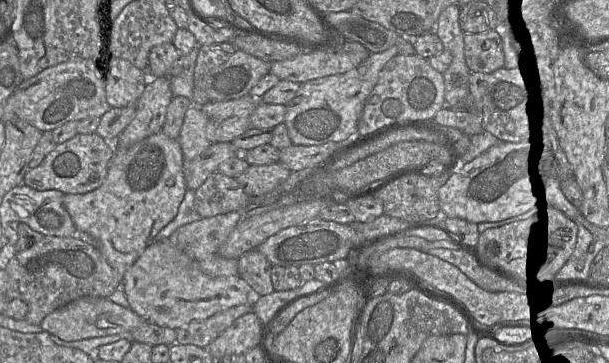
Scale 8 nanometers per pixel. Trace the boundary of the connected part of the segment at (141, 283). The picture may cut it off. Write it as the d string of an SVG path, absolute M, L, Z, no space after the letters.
M154 240L141 256L125 271L121 288L130 308L146 322L173 330L187 326L195 320L205 320L219 312L242 304L254 306L260 295L239 275L211 277L205 274L199 263L177 249L169 240Z

